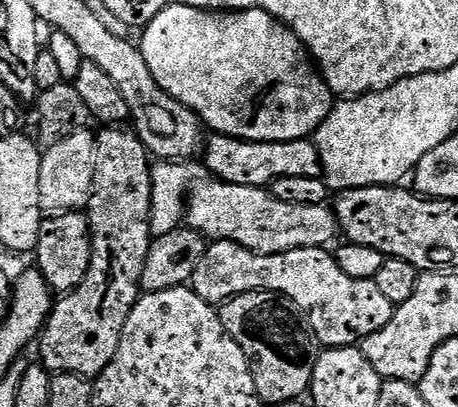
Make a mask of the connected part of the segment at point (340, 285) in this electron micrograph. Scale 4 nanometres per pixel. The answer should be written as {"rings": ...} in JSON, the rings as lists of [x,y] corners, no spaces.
{"rings":[[[218,240],[209,243],[206,254],[202,254],[202,262],[198,262],[198,270],[194,270],[190,287],[198,294],[198,298],[213,306],[225,304],[227,300],[233,300],[238,294],[247,292],[274,292],[285,296],[311,320],[316,339],[325,349],[351,348],[359,345],[370,334],[382,330],[382,326],[390,322],[394,305],[390,298],[386,298],[386,294],[382,294],[382,290],[378,290],[375,280],[350,278],[350,274],[346,274],[346,270],[338,266],[335,255],[328,251],[327,247],[295,248],[289,252],[275,252],[273,256],[265,256],[229,240]]]}

